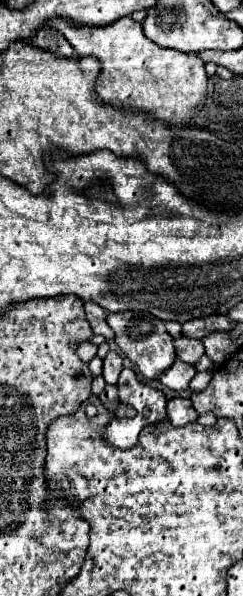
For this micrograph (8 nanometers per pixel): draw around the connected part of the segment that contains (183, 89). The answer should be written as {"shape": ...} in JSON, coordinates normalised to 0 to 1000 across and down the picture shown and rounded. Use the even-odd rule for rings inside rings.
{"shape":[[[218,29],[193,42],[251,52],[317,92],[383,92],[416,102],[424,119],[399,133],[399,156],[440,173],[473,180],[580,180],[580,186],[613,190],[630,200],[663,200],[728,213],[778,206],[819,186],[852,149],[835,102],[794,89],[778,92],[638,76],[597,62],[580,39],[539,29],[498,29],[424,45],[300,42],[300,35],[267,29]]]}

